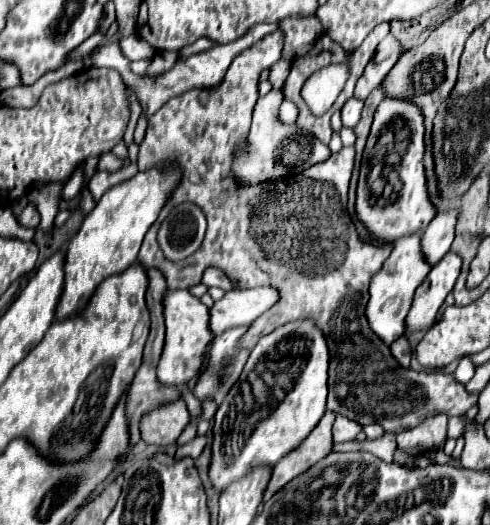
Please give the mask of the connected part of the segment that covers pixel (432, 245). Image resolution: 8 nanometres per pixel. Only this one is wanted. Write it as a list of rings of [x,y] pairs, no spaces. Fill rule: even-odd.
[[[457,209],[441,211],[423,231],[421,245],[423,245],[423,253],[425,253],[429,265],[437,265],[439,259],[451,249],[451,243],[455,239],[457,215],[459,215]]]

